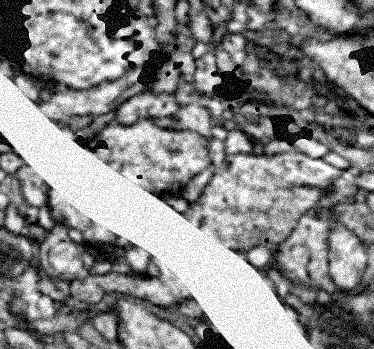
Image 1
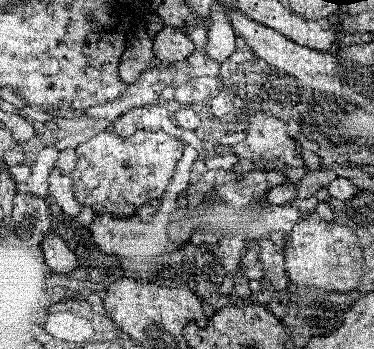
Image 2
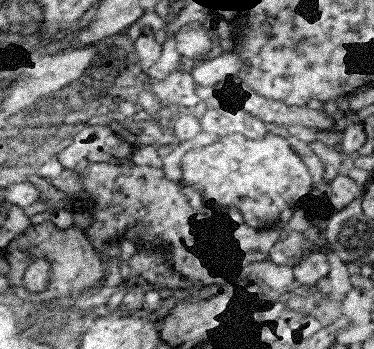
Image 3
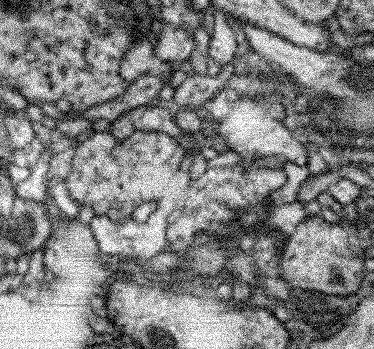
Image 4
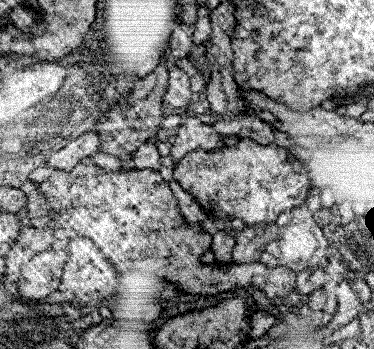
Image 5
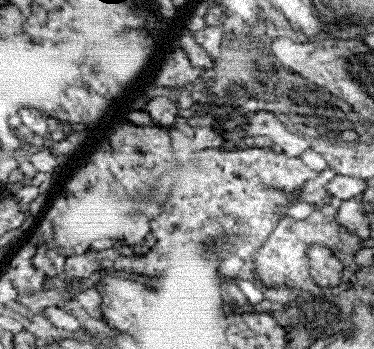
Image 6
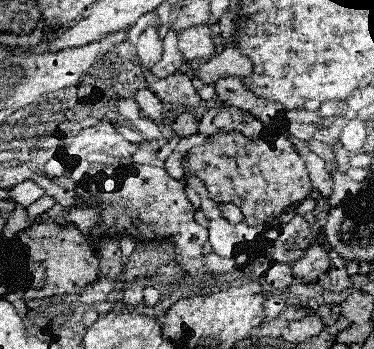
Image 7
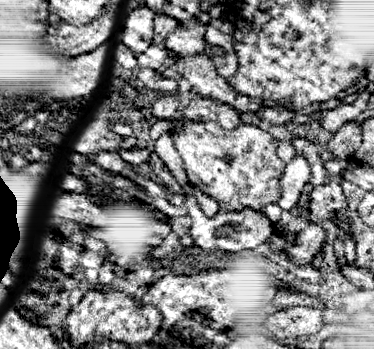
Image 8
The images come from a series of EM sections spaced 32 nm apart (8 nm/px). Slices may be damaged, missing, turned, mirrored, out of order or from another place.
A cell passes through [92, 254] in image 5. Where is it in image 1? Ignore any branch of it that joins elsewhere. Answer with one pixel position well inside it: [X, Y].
[303, 258]

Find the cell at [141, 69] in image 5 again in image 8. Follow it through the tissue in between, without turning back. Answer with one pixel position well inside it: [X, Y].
[138, 31]

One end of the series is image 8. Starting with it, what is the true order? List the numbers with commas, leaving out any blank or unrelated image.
8, 2, 4, 7, 3, 6, 1, 5

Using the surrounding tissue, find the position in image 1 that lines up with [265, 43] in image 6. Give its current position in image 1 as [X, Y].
[292, 40]

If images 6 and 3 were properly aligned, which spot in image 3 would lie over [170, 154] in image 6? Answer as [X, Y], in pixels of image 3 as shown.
[183, 172]

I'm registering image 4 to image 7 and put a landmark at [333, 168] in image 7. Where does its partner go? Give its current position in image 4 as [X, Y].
[40, 168]

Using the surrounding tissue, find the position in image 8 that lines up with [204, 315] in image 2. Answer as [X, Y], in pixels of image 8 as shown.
[140, 303]

